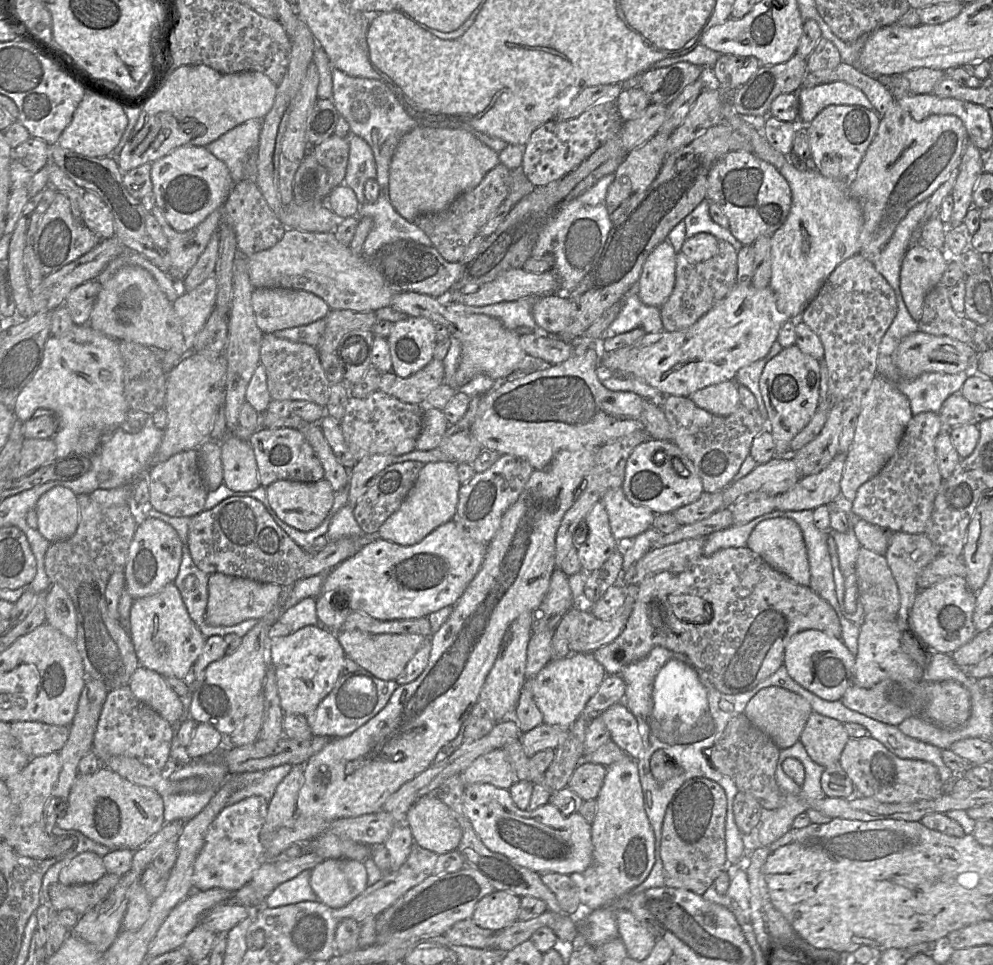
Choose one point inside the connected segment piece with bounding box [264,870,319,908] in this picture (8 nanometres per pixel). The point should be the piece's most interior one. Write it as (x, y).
(298, 889)

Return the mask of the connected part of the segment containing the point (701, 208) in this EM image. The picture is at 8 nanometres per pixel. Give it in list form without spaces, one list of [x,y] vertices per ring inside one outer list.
[[[705,198],[683,219],[686,226],[686,239],[698,233],[709,233],[716,237],[717,240],[728,242],[738,252],[743,247],[743,244],[731,234],[729,229],[721,227],[711,219],[709,204],[709,201]]]

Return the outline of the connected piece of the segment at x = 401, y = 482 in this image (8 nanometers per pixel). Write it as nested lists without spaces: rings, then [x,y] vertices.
[[[419,461],[393,463],[384,468],[371,481],[367,491],[352,507],[354,518],[364,535],[376,536],[381,525],[399,509],[412,489],[423,465],[424,464]]]

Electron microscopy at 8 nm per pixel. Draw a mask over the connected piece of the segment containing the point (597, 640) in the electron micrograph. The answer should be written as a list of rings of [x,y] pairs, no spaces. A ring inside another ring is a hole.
[[[638,585],[625,586],[624,604],[610,620],[606,621],[594,617],[584,603],[574,605],[573,607],[579,606],[581,611],[570,621],[570,654],[592,653],[615,640],[627,623],[637,592]]]

